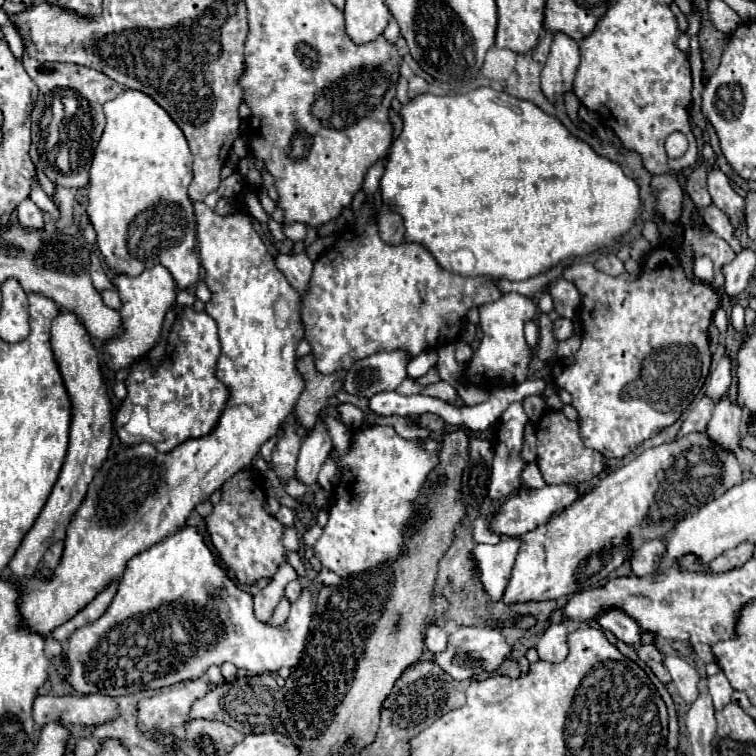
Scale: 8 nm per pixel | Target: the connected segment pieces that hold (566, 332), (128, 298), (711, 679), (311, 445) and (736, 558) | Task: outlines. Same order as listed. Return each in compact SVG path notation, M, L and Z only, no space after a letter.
M558 318L556 322L554 322L554 336L558 338L558 340L568 340L570 336L572 336L572 320L568 320L568 318Z
M162 264L146 268L138 276L120 274L120 276L114 278L114 284L118 286L118 294L122 298L120 314L122 314L122 320L124 320L124 334L118 336L118 338L112 338L110 342L104 344L102 360L108 368L120 370L120 368L130 366L140 356L148 354L148 350L160 340L162 326L164 326L164 316L176 302L178 286L176 286L170 270L164 268Z
M720 670L718 674L708 676L708 692L710 692L710 696L712 696L714 708L716 708L716 710L722 710L722 708L730 702L730 696L732 696L734 690L732 690L728 678L724 676L724 672Z
M318 420L316 426L310 430L310 434L306 434L300 448L296 474L302 484L316 484L318 472L324 460L328 458L330 450L332 450L332 438L328 434L328 428L324 422Z
M740 544L724 554L720 554L718 558L714 558L708 566L714 574L720 574L720 572L728 572L732 568L740 568L746 564L748 558L752 558L754 554L754 544Z

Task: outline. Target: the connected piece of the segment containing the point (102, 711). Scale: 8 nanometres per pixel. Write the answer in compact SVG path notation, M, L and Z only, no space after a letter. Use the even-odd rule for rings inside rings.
M36 696L34 700L34 722L44 726L60 720L62 724L98 724L116 718L118 706L110 696Z

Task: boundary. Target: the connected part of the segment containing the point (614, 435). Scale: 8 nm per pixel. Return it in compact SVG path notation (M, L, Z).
M654 248L638 278L630 274L610 278L592 264L572 264L564 272L564 278L576 284L584 300L584 336L580 350L566 364L560 360L552 368L552 378L558 388L568 390L574 398L572 406L580 414L580 438L584 446L598 450L606 458L624 458L644 440L674 424L708 376L712 354L708 350L706 332L714 308L718 308L718 296L708 284L692 282L686 278L684 270L678 270L682 270L682 266L672 250Z

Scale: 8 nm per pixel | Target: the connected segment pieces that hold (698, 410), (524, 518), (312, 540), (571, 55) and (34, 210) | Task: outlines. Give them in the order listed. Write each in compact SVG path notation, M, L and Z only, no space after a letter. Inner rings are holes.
M702 396L698 400L698 404L694 406L694 410L688 414L688 418L684 420L682 428L680 428L680 434L690 434L690 432L704 432L706 426L708 426L708 420L712 416L712 410L714 410L714 400L710 396Z
M554 484L554 486L544 486L544 488L540 488L540 490L526 490L526 488L522 488L518 494L508 496L508 498L498 506L498 510L496 510L494 516L492 516L490 528L492 528L496 534L522 536L522 534L534 530L538 524L548 522L554 514L562 512L564 508L568 508L570 504L574 504L578 498L580 498L580 492L578 492L578 488L572 486L572 484Z
M312 524L310 528L304 530L304 534L302 534L302 544L304 544L306 548L312 548L312 546L316 544L316 540L320 538L320 534L322 534L322 528L316 526L316 524Z
M556 32L554 42L550 46L550 54L546 66L540 76L542 92L554 100L554 94L564 94L572 90L574 74L580 64L580 46L570 36Z
M22 200L20 206L18 206L18 222L22 222L22 226L30 226L30 228L42 228L44 222L42 222L42 210L30 200Z

